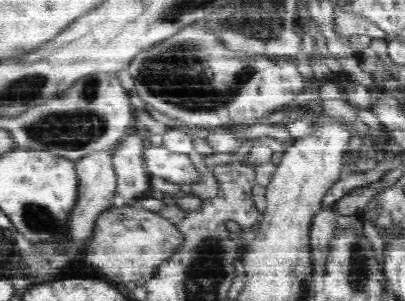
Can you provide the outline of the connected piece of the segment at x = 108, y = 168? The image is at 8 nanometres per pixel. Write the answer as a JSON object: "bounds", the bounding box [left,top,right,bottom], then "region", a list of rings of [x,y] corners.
{"bounds":[71,147,117,245],"region":[[[116,147],[99,149],[99,151],[91,151],[85,157],[75,161],[80,184],[77,207],[73,211],[74,228],[71,229],[71,232],[75,235],[75,240],[83,241],[84,245],[94,235],[95,225],[98,224],[102,213],[114,207],[113,198],[117,191],[117,174],[113,162],[115,152]]]}

